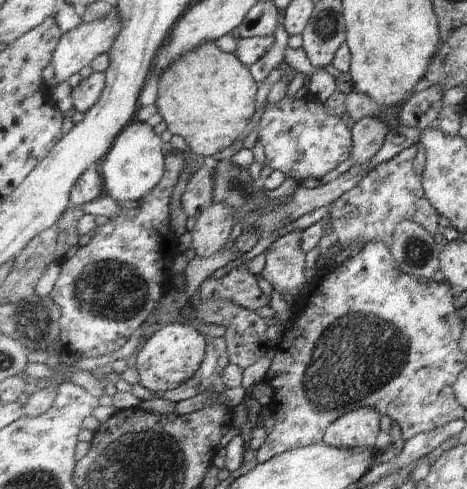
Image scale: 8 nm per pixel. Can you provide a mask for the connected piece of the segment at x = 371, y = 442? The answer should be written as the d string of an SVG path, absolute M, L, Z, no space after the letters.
M369 407L348 412L329 426L324 443L346 449L373 448L381 432L381 416L380 412Z

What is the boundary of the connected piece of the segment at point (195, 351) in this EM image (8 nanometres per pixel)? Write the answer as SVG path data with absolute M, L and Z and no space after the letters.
M172 323L161 327L155 334L142 343L142 349L136 356L136 368L140 375L139 384L154 393L161 393L176 389L190 378L193 378L204 362L206 350L208 349L208 337L195 330L189 323Z

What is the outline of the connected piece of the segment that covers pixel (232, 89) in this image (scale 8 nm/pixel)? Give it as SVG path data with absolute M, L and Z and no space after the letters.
M205 41L190 53L177 58L168 67L158 70L158 93L155 105L157 112L167 124L169 132L183 138L191 154L211 156L219 150L231 146L247 128L255 114L255 96L259 83L253 78L249 67L243 64L235 52L223 52L214 41Z

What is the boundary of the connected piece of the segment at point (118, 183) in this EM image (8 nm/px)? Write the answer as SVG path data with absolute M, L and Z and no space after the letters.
M140 121L129 123L113 141L112 149L97 164L105 181L105 193L117 202L140 202L164 177L166 154L156 128Z

